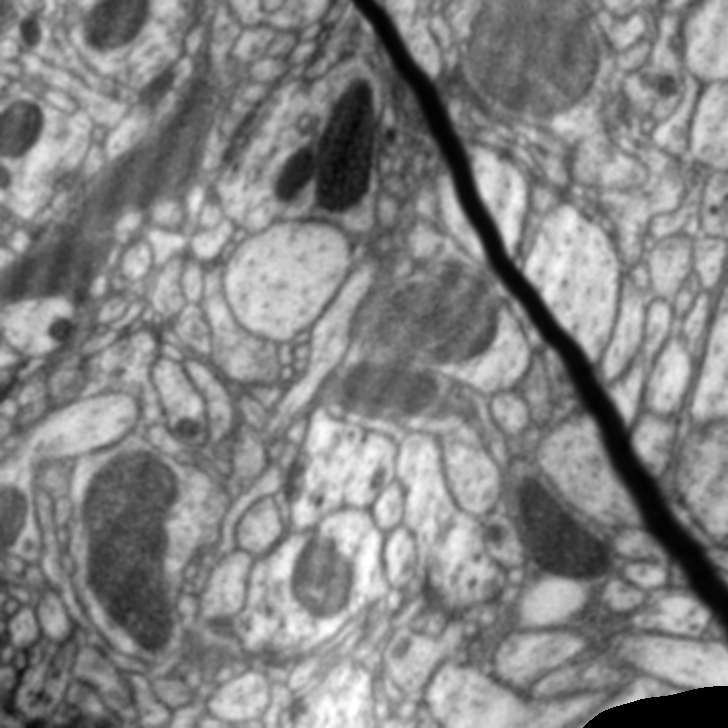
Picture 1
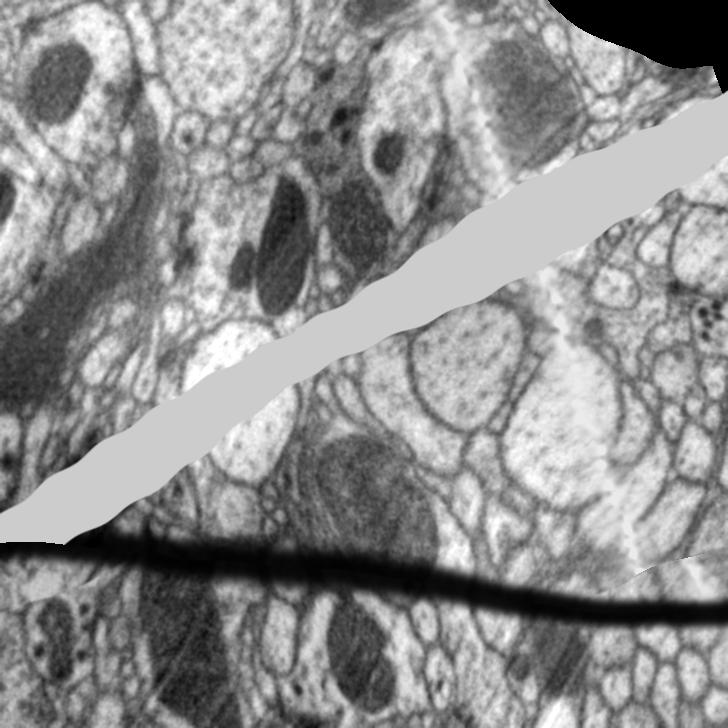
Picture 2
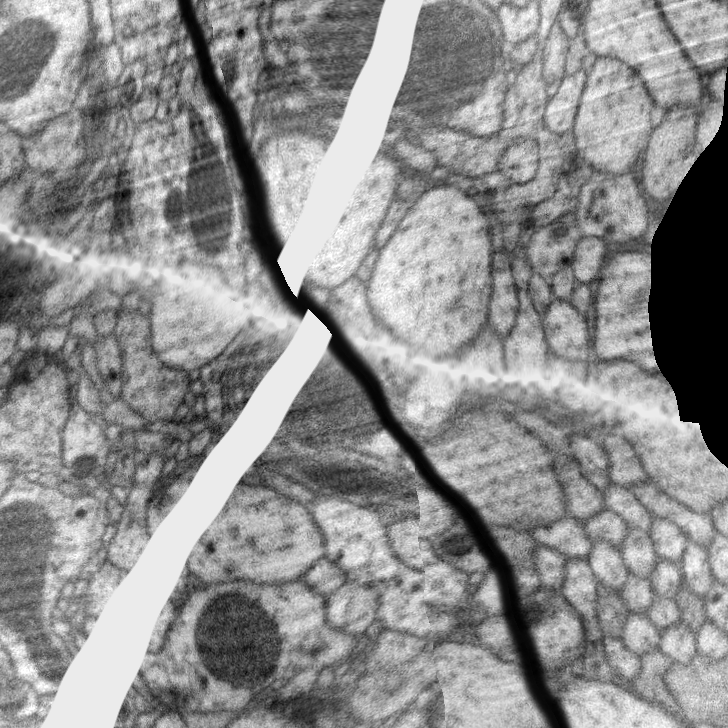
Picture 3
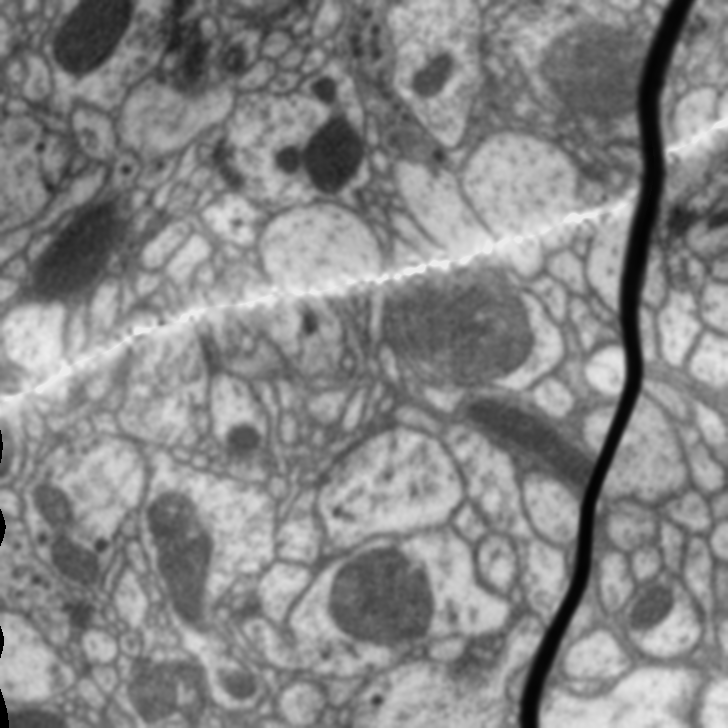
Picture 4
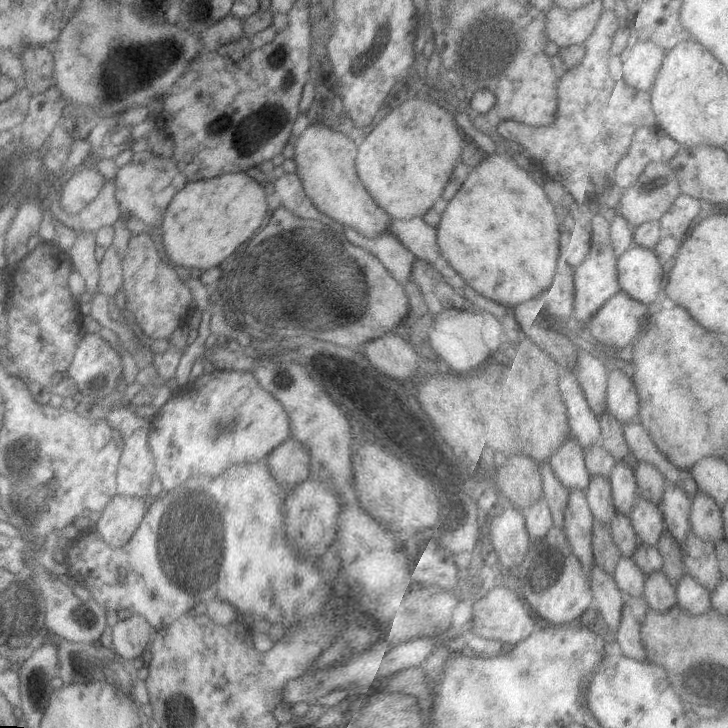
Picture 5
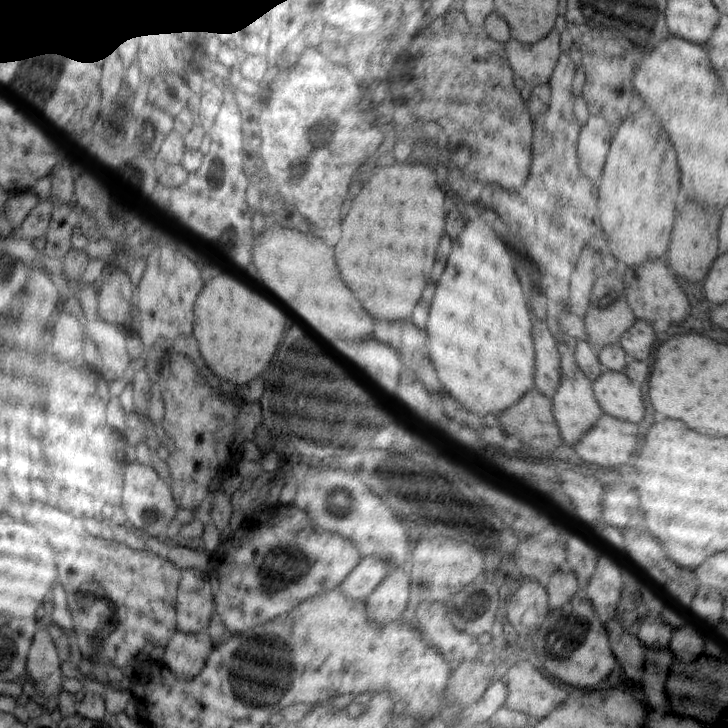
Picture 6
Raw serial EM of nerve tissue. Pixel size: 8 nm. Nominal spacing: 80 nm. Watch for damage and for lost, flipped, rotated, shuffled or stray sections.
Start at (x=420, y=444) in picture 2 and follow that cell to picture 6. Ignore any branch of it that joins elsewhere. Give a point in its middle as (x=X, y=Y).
(x=296, y=267)

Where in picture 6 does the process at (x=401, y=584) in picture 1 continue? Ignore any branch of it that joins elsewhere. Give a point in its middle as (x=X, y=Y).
(x=386, y=601)

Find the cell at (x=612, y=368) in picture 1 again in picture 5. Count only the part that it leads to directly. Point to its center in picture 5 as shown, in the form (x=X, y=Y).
(x=577, y=243)

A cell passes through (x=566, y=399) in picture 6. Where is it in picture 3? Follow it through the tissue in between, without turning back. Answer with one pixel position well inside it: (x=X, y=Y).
(x=525, y=350)

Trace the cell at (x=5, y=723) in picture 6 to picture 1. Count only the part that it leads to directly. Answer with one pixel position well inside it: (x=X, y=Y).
(x=25, y=631)

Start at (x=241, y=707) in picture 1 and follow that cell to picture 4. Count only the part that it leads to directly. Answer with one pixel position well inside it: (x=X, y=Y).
(x=298, y=706)

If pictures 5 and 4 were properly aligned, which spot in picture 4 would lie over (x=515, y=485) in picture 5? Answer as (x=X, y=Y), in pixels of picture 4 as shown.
(x=617, y=524)

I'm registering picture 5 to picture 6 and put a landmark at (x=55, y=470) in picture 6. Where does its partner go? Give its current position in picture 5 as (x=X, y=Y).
(x=8, y=328)

